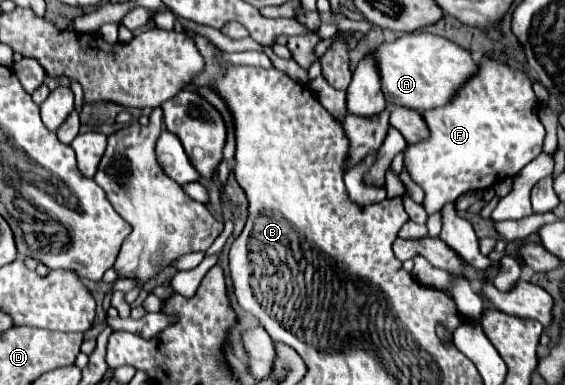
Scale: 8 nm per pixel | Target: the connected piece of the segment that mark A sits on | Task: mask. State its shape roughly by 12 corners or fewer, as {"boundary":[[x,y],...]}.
{"boundary":[[426,31],[372,53],[386,103],[446,105],[476,73]]}

